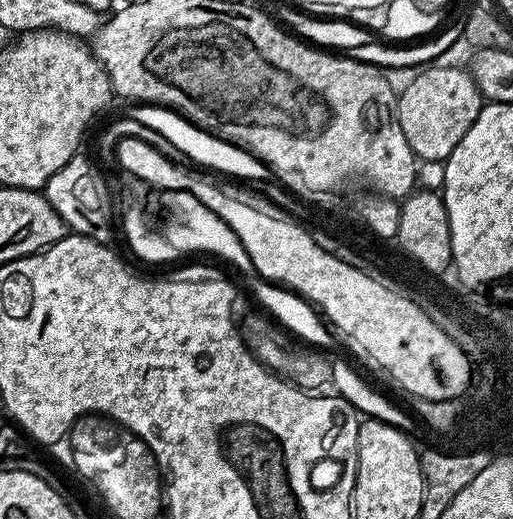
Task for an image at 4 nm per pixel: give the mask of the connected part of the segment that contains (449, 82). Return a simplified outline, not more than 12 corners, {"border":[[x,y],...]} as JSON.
{"border":[[440,64],[396,99],[421,162],[447,161],[486,104],[467,68]]}

